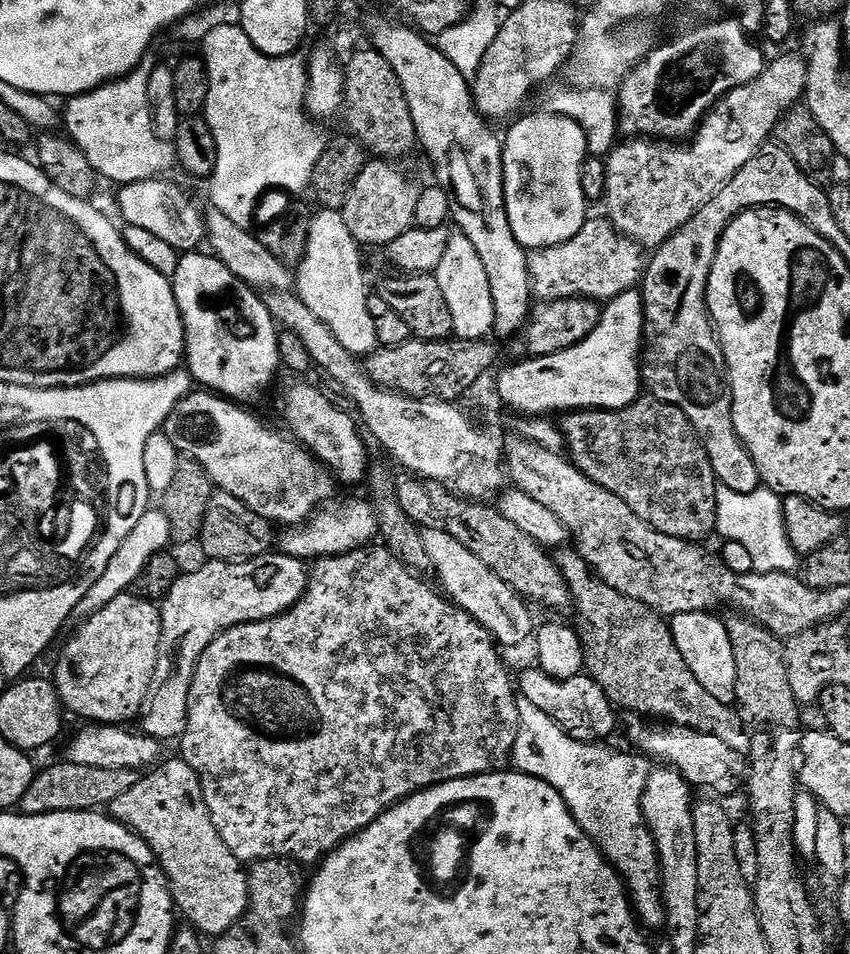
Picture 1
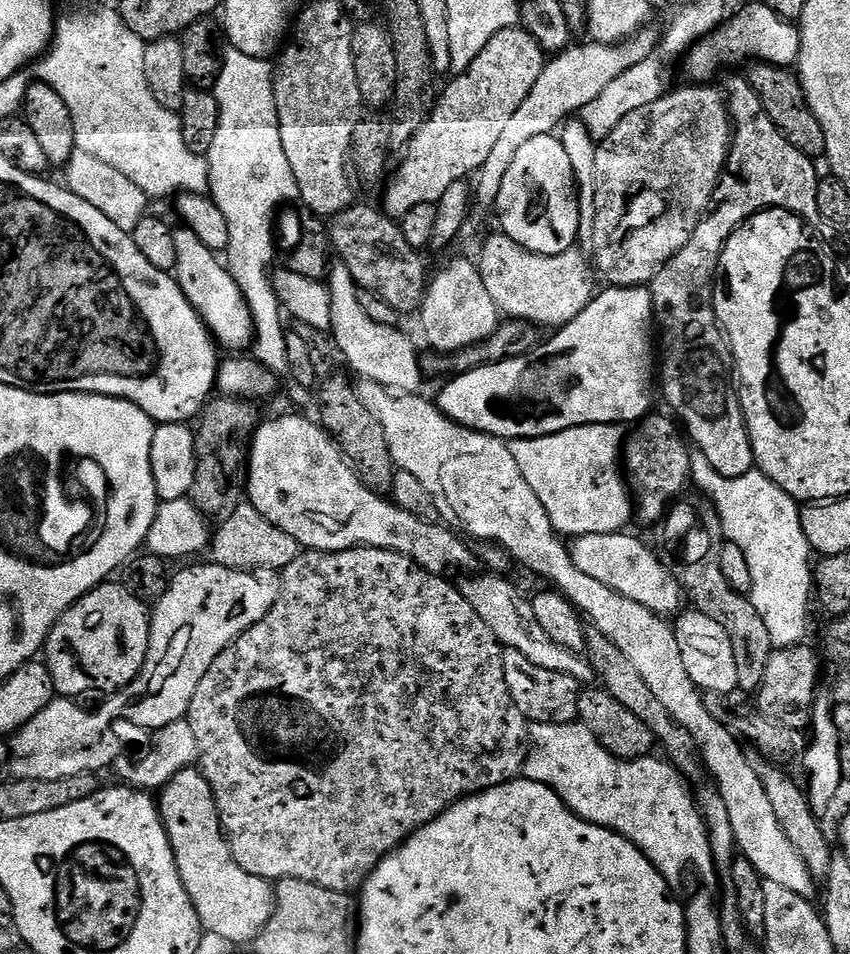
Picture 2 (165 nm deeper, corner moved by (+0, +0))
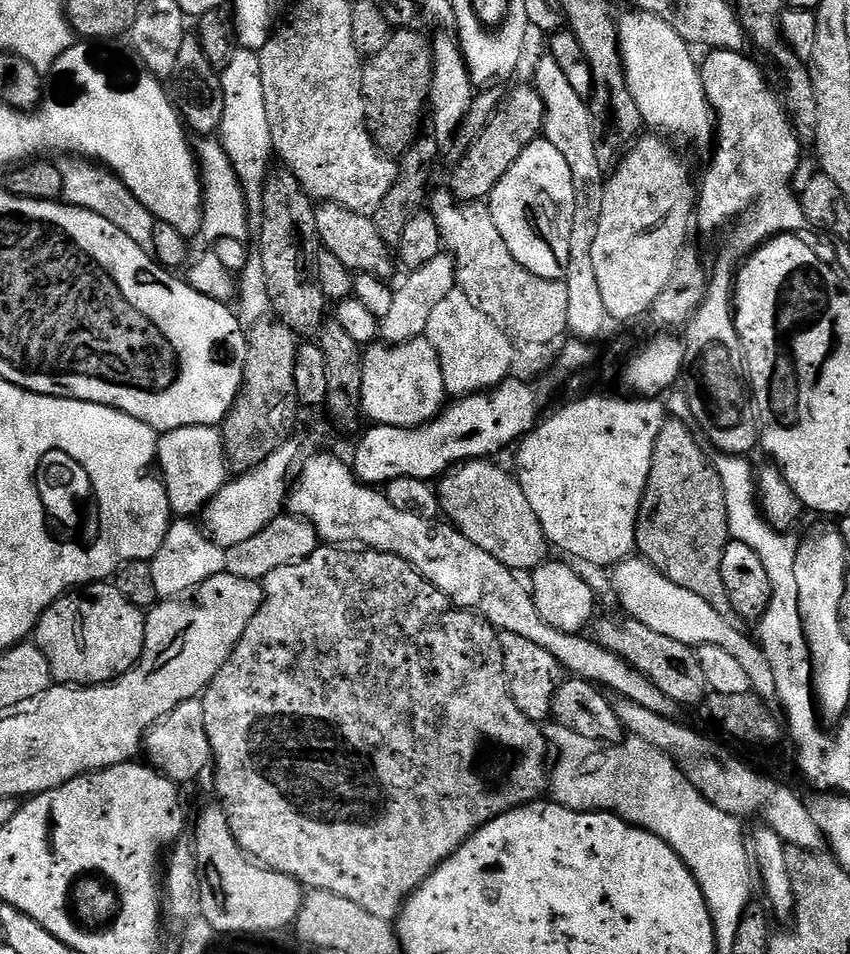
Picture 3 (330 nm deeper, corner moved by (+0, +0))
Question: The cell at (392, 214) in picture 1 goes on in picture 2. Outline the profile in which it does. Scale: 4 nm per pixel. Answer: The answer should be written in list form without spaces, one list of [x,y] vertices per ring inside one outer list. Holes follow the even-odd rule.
[[[515,26],[494,34],[469,68],[460,75],[453,75],[450,79],[452,81],[445,88],[443,86],[433,106],[432,116],[412,135],[411,142],[403,149],[404,157],[396,168],[396,177],[392,181],[391,179],[387,181],[389,184],[384,192],[383,211],[393,218],[399,218],[410,214],[414,206],[437,205],[442,194],[446,194],[446,189],[454,186],[454,182],[468,180],[479,172],[486,158],[490,158],[498,138],[506,130],[510,117],[518,106],[522,106],[530,90],[534,89],[545,63],[546,53],[524,28]]]

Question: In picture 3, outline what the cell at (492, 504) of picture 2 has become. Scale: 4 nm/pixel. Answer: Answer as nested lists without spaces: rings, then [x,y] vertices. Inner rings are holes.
[[[488,458],[466,460],[463,464],[456,465],[447,474],[439,477],[440,506],[443,515],[456,525],[463,536],[470,538],[470,542],[474,542],[474,546],[482,546],[482,550],[494,554],[494,558],[498,558],[498,562],[502,562],[507,568],[524,574],[549,559],[550,545],[538,522],[538,514],[534,514],[530,502],[526,500],[526,494],[522,490],[520,481],[509,469],[507,472],[506,469],[499,468],[498,465],[492,463],[496,462]]]

